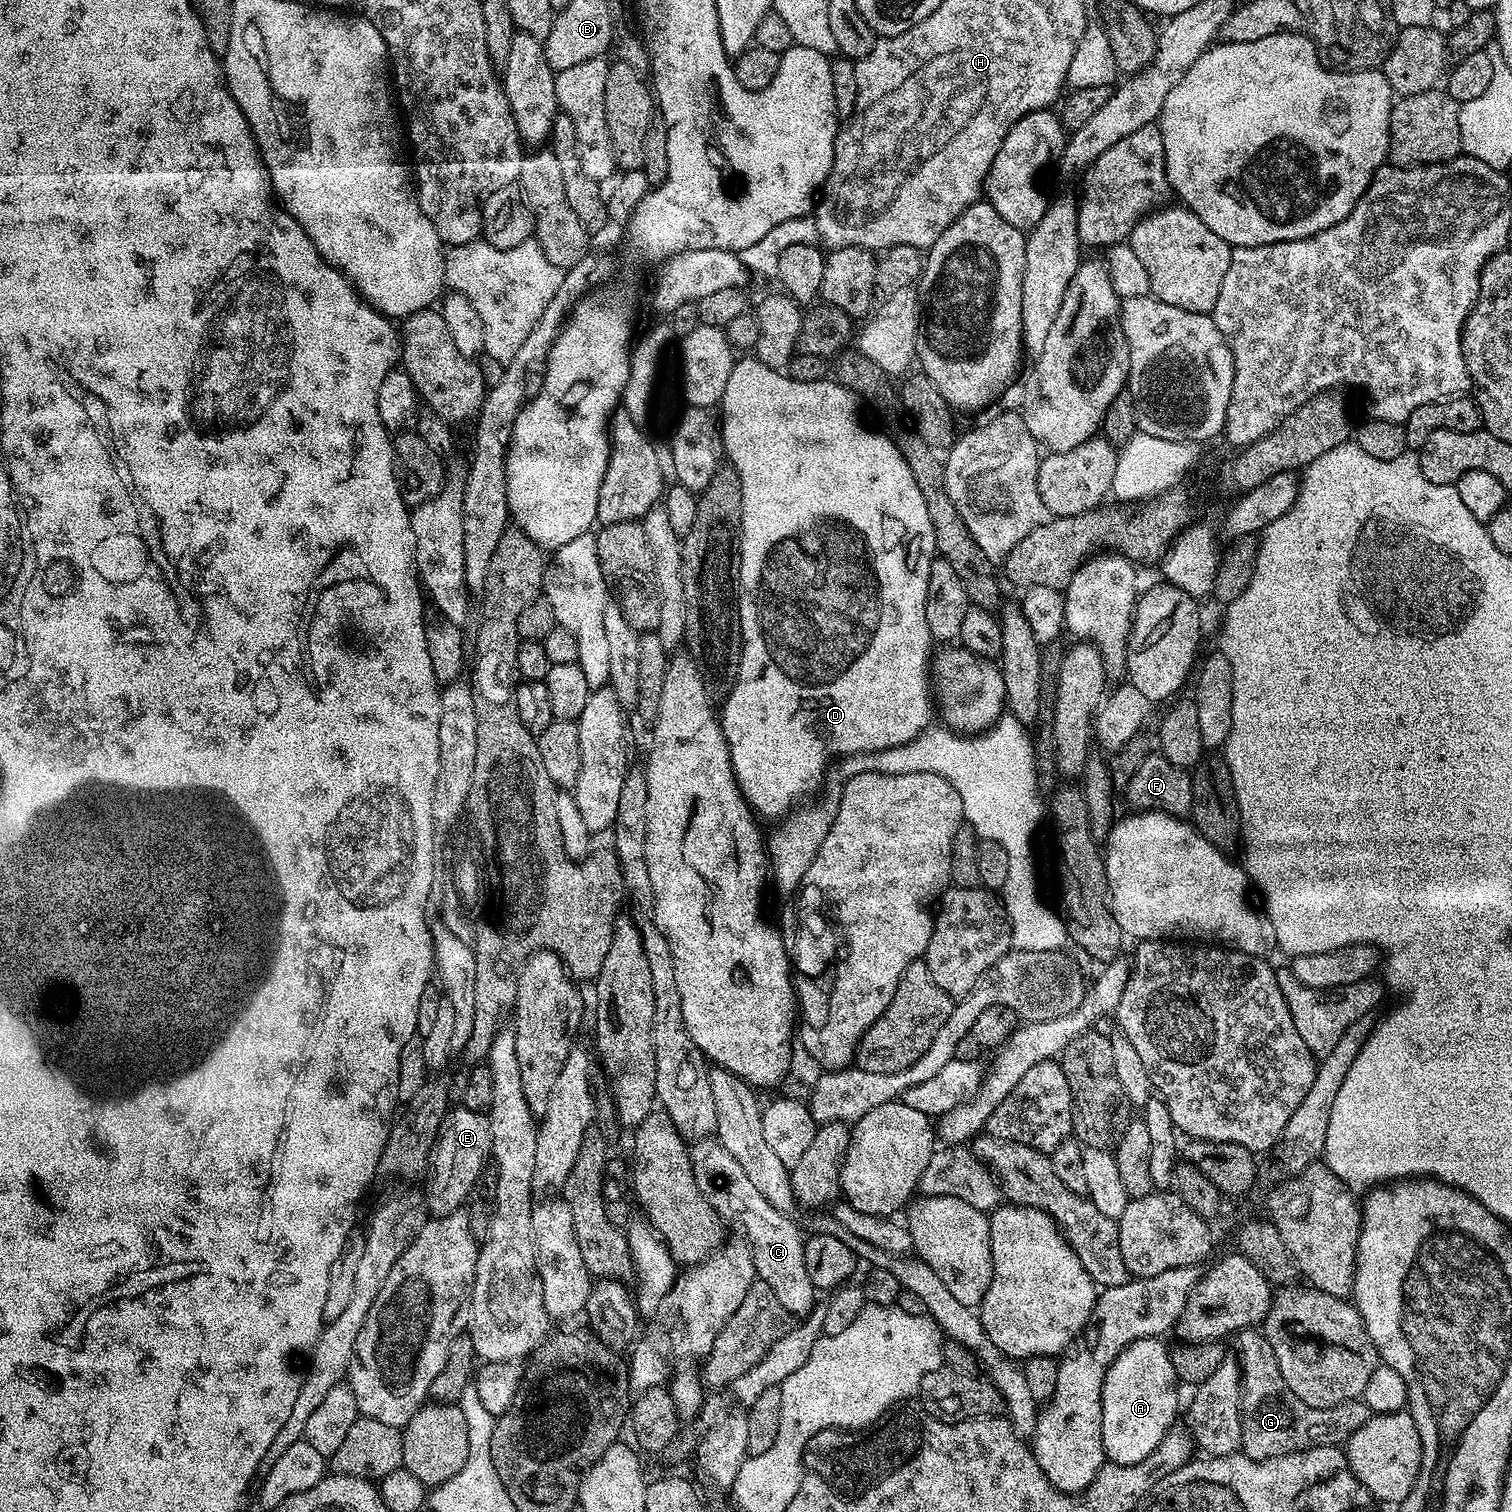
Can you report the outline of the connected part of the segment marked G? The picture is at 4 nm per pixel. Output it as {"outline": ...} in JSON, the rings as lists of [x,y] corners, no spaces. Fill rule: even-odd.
{"outline":[[[1244,1330],[1239,1333],[1240,1356],[1240,1447],[1243,1455],[1249,1456],[1252,1460],[1265,1460],[1291,1452],[1301,1452],[1307,1448],[1317,1448],[1319,1444],[1343,1445],[1356,1430],[1369,1418],[1369,1410],[1364,1405],[1363,1399],[1347,1400],[1341,1404],[1335,1404],[1333,1408],[1310,1408],[1306,1404],[1297,1402],[1286,1391],[1284,1381],[1280,1379],[1276,1371],[1276,1359],[1274,1350],[1270,1350],[1268,1339],[1259,1331]]]}

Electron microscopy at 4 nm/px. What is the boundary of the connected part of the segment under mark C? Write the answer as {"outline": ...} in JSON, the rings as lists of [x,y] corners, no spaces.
{"outline":[[[704,1142],[700,1148],[691,1153],[692,1174],[696,1179],[698,1190],[710,1202],[713,1210],[721,1218],[733,1216],[740,1223],[744,1231],[743,1239],[754,1258],[756,1275],[774,1294],[778,1302],[786,1306],[789,1317],[803,1318],[817,1307],[818,1290],[810,1282],[810,1274],[806,1274],[806,1258],[804,1257],[805,1237],[800,1236],[800,1228],[791,1219],[787,1212],[780,1212],[746,1178],[742,1166],[732,1155],[726,1154],[726,1150],[719,1142]]]}

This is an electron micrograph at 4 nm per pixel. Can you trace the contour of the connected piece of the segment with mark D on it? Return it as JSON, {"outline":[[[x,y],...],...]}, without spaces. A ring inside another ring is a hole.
{"outline":[[[755,358],[740,359],[737,359],[733,363],[730,370],[730,378],[726,381],[726,390],[722,394],[718,405],[718,423],[720,426],[720,436],[724,440],[724,455],[727,463],[738,474],[738,478],[742,478],[742,526],[740,527],[740,638],[742,643],[740,646],[738,678],[733,682],[732,689],[728,691],[727,696],[723,697],[722,704],[724,704],[724,709],[721,707],[718,715],[720,717],[720,725],[724,731],[724,737],[728,743],[728,749],[730,750],[732,769],[736,775],[736,784],[740,787],[740,793],[744,795],[749,808],[752,809],[753,813],[759,814],[761,817],[764,815],[784,818],[793,811],[792,803],[795,802],[796,796],[804,796],[807,792],[814,791],[823,782],[824,771],[827,770],[828,763],[832,759],[835,761],[837,758],[859,756],[866,752],[881,752],[884,748],[897,748],[903,744],[910,743],[915,736],[919,736],[925,728],[933,723],[934,696],[930,691],[930,657],[934,652],[934,641],[930,634],[930,626],[926,626],[926,594],[928,593],[930,566],[937,555],[936,539],[934,538],[934,526],[930,522],[930,514],[926,510],[926,502],[922,499],[922,490],[918,490],[918,486],[914,482],[914,474],[910,474],[910,466],[906,466],[906,458],[902,458],[895,439],[888,437],[887,440],[882,433],[871,432],[856,417],[858,397],[855,392],[837,384],[831,378],[825,378],[818,382],[794,382],[788,375],[781,374],[777,369],[766,366],[760,360]]]}

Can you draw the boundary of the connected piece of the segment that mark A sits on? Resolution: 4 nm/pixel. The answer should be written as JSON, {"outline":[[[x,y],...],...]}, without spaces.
{"outline":[[[1160,1338],[1135,1340],[1106,1370],[1100,1395],[1100,1429],[1105,1457],[1113,1464],[1142,1462],[1176,1422],[1178,1381],[1169,1345],[1164,1342]]]}

